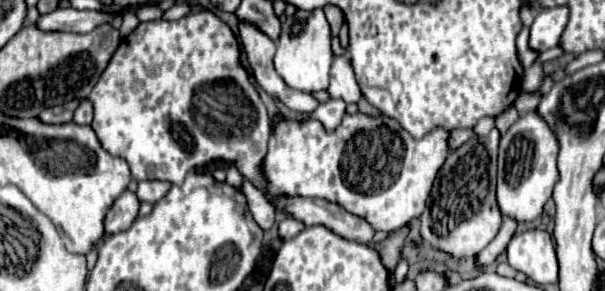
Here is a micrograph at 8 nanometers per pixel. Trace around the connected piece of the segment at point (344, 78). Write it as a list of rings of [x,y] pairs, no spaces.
[[[335,57],[335,63],[331,67],[329,95],[333,99],[343,99],[345,103],[359,103],[361,99],[361,89],[347,57]]]

